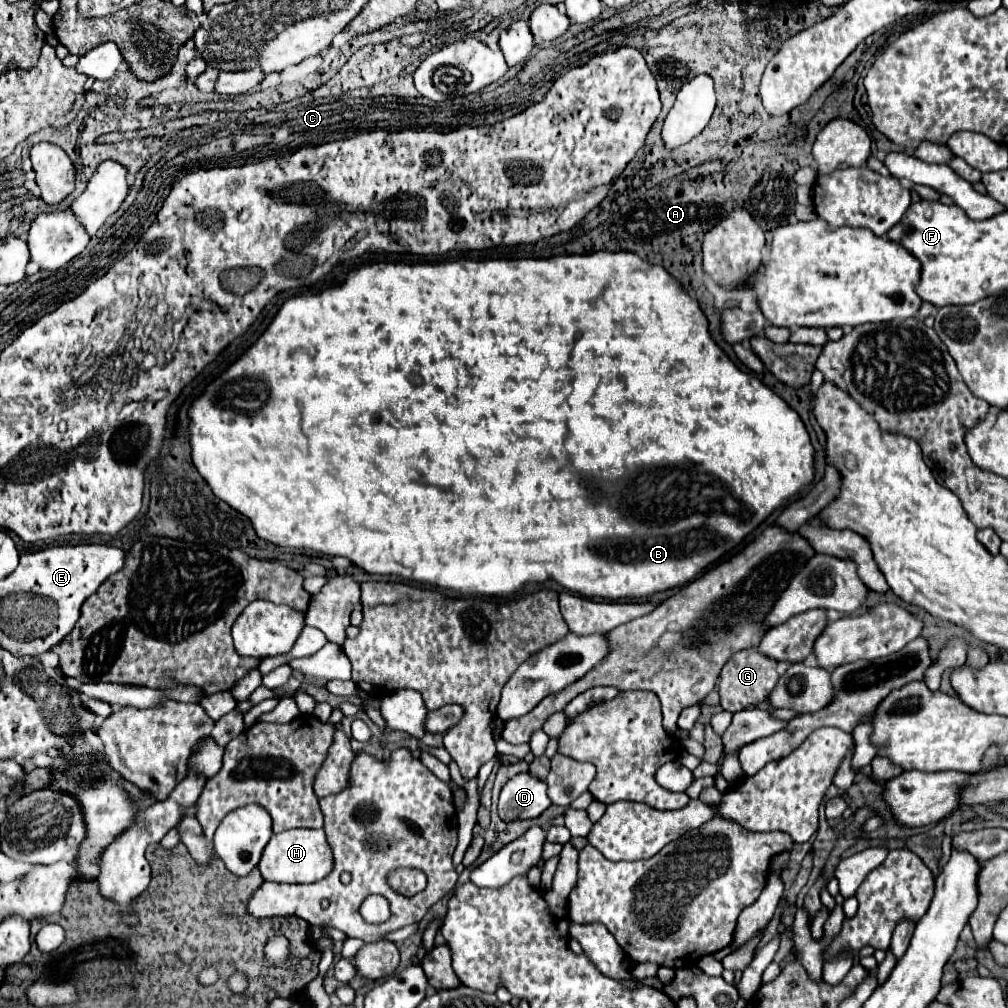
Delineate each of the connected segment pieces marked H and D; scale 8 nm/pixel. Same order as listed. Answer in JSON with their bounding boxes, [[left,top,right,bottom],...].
[[257,829,333,883],[499,773,551,821]]

